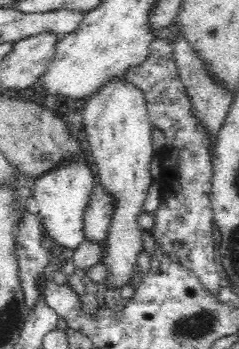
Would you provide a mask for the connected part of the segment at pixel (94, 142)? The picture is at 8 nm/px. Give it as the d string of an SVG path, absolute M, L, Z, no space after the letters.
M125 75L111 80L86 99L81 109L84 126L83 141L91 149L97 166L97 184L108 192L116 205L105 240L101 242L101 263L106 266L109 276L104 281L107 288L121 288L131 285L137 258L143 250L143 229L137 220L145 215L143 202L149 194L154 178L149 170L155 154L152 144L152 126L143 91L135 85L125 83Z

